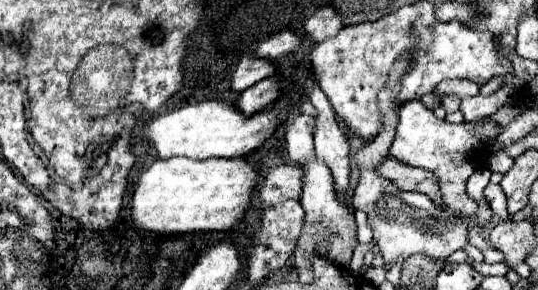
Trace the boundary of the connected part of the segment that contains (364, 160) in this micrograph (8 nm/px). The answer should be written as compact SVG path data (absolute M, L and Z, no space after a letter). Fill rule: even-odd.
M400 55L396 59L390 71L390 79L378 95L378 107L382 111L382 121L384 121L382 131L370 143L364 143L354 155L356 165L360 169L360 181L354 189L352 205L368 215L368 223L374 231L374 241L380 247L386 263L394 263L398 257L408 259L414 253L424 253L428 257L446 261L454 251L464 249L468 245L468 227L466 227L464 217L454 215L452 211L446 211L434 205L434 201L430 201L430 197L422 193L400 191L390 179L384 179L378 175L378 167L388 157L390 143L394 141L394 131L398 125L398 111L394 107L394 99L398 97L398 83L402 75L406 73L408 65L410 65L408 55Z

